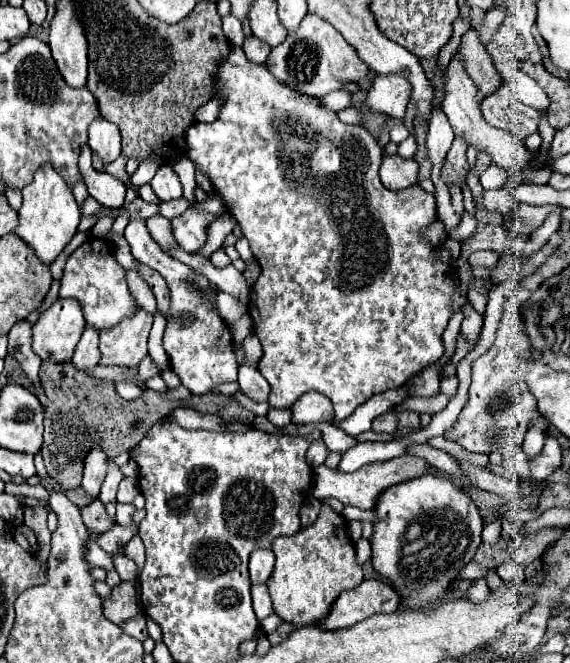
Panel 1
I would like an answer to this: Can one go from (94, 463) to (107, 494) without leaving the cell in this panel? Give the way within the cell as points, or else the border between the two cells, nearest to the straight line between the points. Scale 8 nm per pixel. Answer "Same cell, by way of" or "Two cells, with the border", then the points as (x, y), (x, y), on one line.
Two cells, with the border (98, 498), (103, 481), (105, 480), (107, 474), (106, 462), (108, 458)

